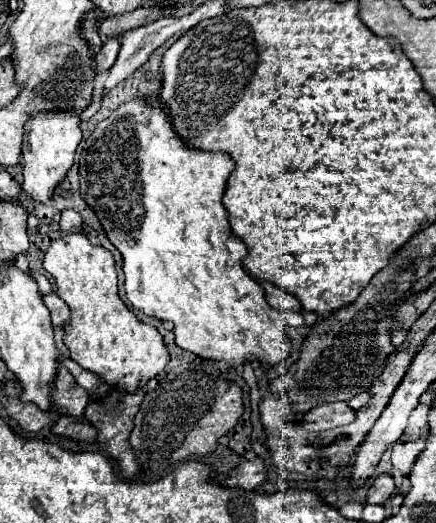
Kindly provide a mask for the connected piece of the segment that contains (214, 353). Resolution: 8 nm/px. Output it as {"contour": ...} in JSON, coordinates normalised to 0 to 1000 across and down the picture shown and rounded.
{"contour":[[[305,187],[287,199],[278,199],[250,226],[227,233],[222,245],[213,249],[213,256],[204,260],[204,268],[195,272],[195,287],[186,287],[186,302],[181,302],[181,352],[186,352],[186,379],[218,402],[218,409],[227,413],[232,428],[245,444],[245,455],[282,486],[287,558],[291,558],[291,574],[305,581],[305,589],[314,589],[319,597],[328,597],[337,604],[356,604],[365,612],[392,612],[401,620],[397,635],[401,635],[406,662],[433,669],[461,685],[516,688],[525,700],[544,700],[544,696],[557,696],[557,692],[571,692],[585,685],[594,692],[640,696],[663,681],[663,669],[667,669],[667,658],[649,631],[654,612],[626,585],[617,585],[608,577],[603,551],[557,512],[557,493],[567,489],[567,470],[557,467],[553,455],[544,455],[530,444],[521,402],[507,386],[507,379],[516,371],[516,352],[534,325],[539,325],[539,310],[521,291],[475,291],[475,287],[456,287],[456,283],[433,283],[401,252],[388,207],[378,199],[369,199],[369,187],[360,187],[360,203],[351,203],[346,187]]]}

